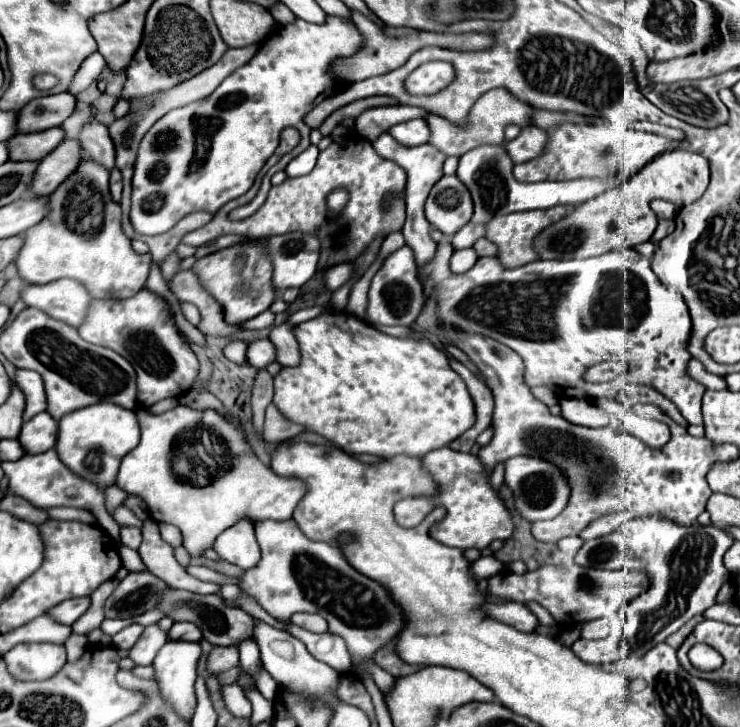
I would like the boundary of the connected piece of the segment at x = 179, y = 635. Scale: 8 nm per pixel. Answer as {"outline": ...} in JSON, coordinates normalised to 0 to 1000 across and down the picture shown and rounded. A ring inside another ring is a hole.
{"outline":[[[254,854],[235,857],[227,873],[230,873],[230,879],[257,879],[257,882],[270,882],[273,879],[270,862],[262,860],[262,857],[254,857]]]}

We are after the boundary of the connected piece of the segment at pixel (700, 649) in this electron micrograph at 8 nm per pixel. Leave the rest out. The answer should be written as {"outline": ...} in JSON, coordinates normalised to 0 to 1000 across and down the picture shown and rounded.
{"outline":[[[943,884],[932,893],[932,909],[946,923],[962,923],[962,920],[970,920],[976,915],[976,901],[970,901],[970,895],[965,895],[962,890]]]}

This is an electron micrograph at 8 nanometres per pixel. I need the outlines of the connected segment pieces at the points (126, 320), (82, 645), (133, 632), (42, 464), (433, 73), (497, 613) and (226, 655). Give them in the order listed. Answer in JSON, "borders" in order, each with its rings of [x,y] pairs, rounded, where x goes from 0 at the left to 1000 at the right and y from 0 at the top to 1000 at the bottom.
{"borders":[[[[192,398],[168,414],[130,411],[122,417],[122,433],[116,433],[116,444],[105,458],[119,472],[154,480],[178,499],[186,516],[186,554],[192,560],[251,541],[268,516],[268,494],[241,458],[230,420],[203,398]]],[[[97,871],[97,873],[89,879],[86,890],[89,890],[89,895],[92,895],[92,909],[103,909],[103,906],[116,895],[119,879],[116,879],[116,873],[103,873],[103,871]]],[[[178,857],[173,862],[168,862],[162,871],[157,871],[151,876],[151,884],[157,893],[165,893],[165,895],[176,895],[176,890],[181,890],[181,884],[189,879],[195,862],[186,860],[186,857]]],[[[68,618],[62,623],[51,623],[51,626],[32,626],[24,634],[5,634],[3,645],[11,656],[11,675],[16,675],[19,681],[27,681],[27,684],[38,686],[43,695],[57,697],[57,700],[62,700],[62,697],[103,697],[103,700],[124,703],[135,714],[135,725],[151,741],[157,741],[157,744],[162,741],[162,733],[159,733],[162,725],[151,714],[151,708],[146,708],[146,703],[141,697],[141,673],[132,670],[127,662],[119,662],[119,659],[105,656],[103,651],[97,651],[78,631],[76,618]]],[[[581,84],[568,89],[546,114],[554,131],[586,131],[614,111],[614,92],[603,84]]],[[[657,829],[654,840],[665,851],[686,857],[686,860],[692,860],[695,865],[700,865],[705,871],[722,871],[727,865],[727,860],[730,860],[724,846],[716,843],[705,829],[678,829],[678,832]]],[[[292,890],[281,904],[281,920],[289,928],[295,928],[305,920],[314,920],[316,915],[322,915],[322,893],[319,890]]]]}

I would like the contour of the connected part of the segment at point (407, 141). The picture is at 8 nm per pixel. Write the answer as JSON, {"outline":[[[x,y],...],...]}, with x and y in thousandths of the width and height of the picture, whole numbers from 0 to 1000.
{"outline":[[[554,164],[546,169],[538,169],[527,177],[527,186],[538,191],[538,197],[546,197],[549,202],[559,202],[565,197],[576,197],[581,188],[581,177],[573,164]]]}

